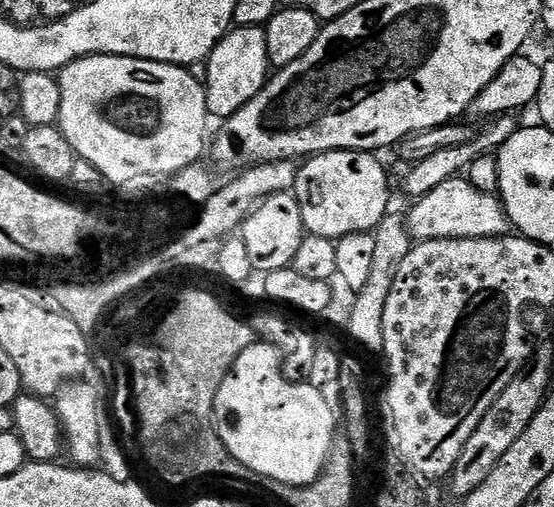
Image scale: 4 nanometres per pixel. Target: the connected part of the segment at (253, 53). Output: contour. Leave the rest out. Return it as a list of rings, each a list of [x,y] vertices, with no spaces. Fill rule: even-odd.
[[[237,26],[229,29],[224,38],[207,57],[209,80],[203,85],[206,104],[213,119],[223,120],[238,112],[258,92],[270,77],[270,63],[263,26]]]

